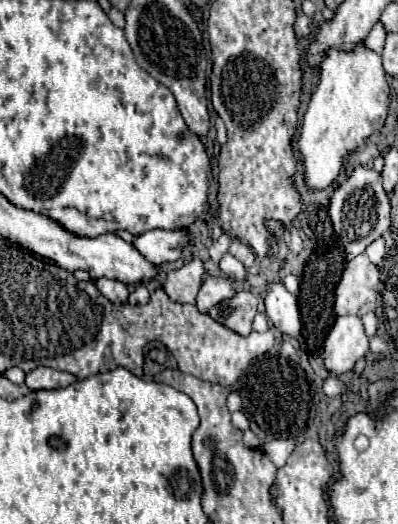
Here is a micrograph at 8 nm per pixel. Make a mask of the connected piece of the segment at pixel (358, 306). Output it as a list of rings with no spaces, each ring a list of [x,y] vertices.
[[[352,260],[336,288],[336,314],[362,316],[366,312],[374,312],[378,302],[378,282],[380,274],[376,266],[366,260]]]

